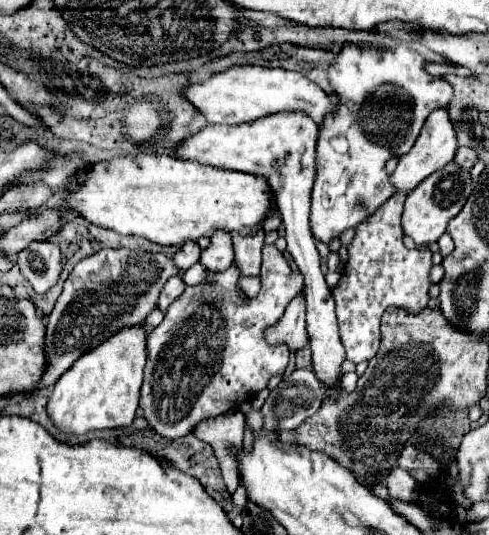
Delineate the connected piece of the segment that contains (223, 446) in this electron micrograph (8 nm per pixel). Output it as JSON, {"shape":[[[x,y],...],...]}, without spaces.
{"shape":[[[232,409],[218,417],[202,419],[194,427],[194,435],[212,445],[220,461],[222,477],[230,495],[238,487],[238,461],[230,449],[242,445],[242,433],[244,433],[244,415],[240,409]]]}

